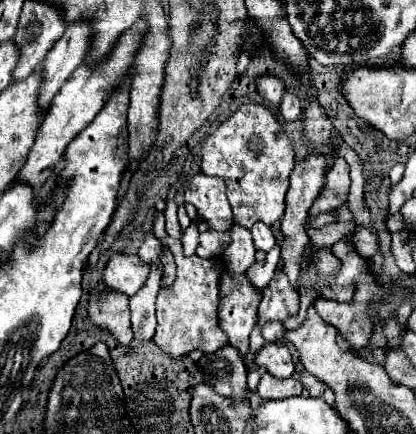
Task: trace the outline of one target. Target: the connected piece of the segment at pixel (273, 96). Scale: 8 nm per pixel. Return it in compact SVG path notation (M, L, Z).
M273 74L257 76L255 84L257 84L257 92L265 98L265 102L269 102L273 106L277 106L281 102L281 96L285 92L285 84L281 82L279 76L273 76Z

